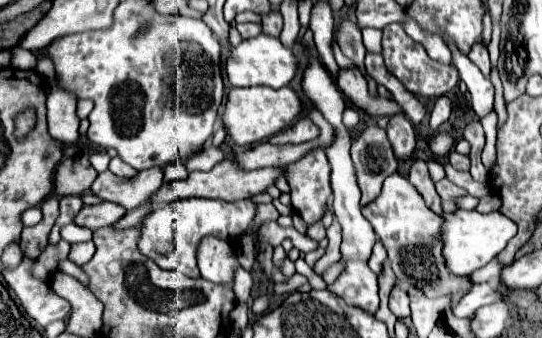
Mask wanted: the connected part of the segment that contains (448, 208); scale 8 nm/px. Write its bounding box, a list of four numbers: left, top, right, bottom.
[435,178,467,212]

